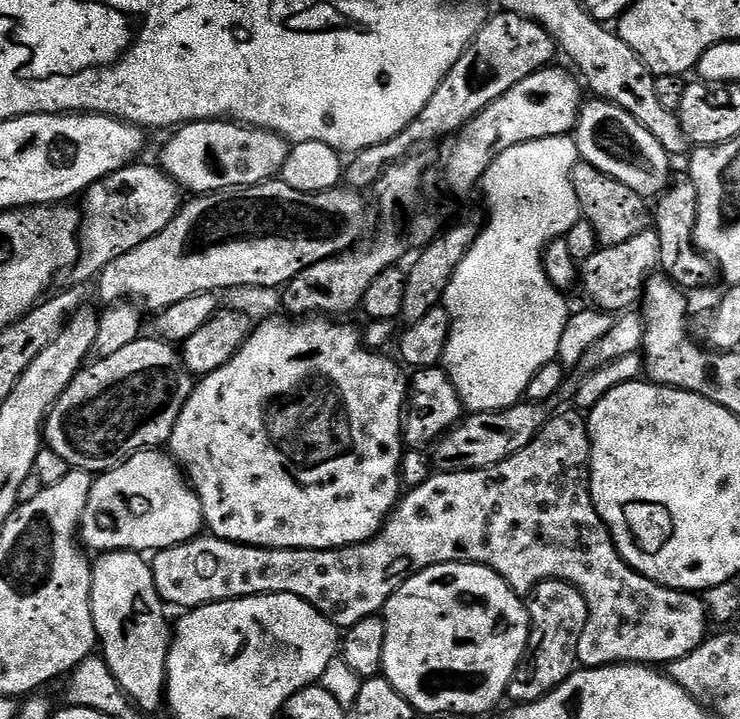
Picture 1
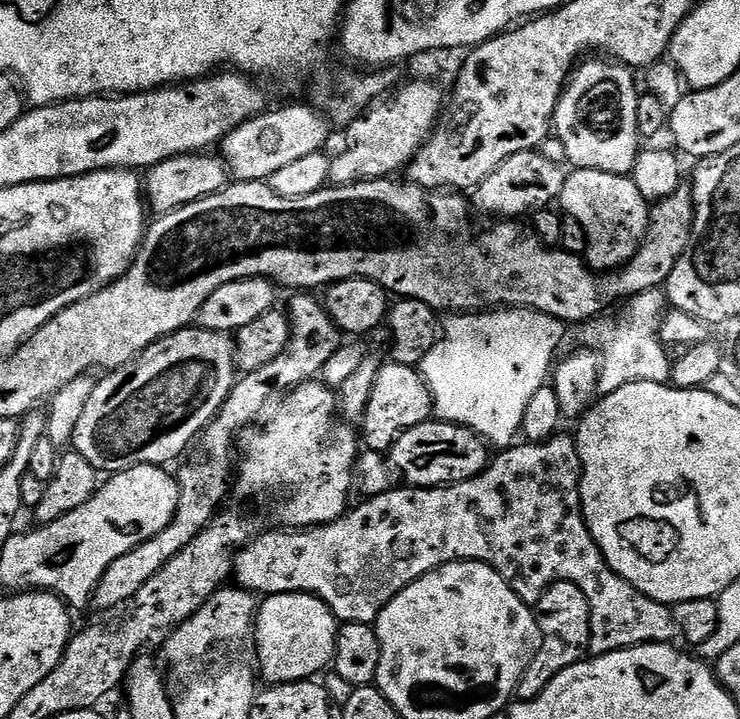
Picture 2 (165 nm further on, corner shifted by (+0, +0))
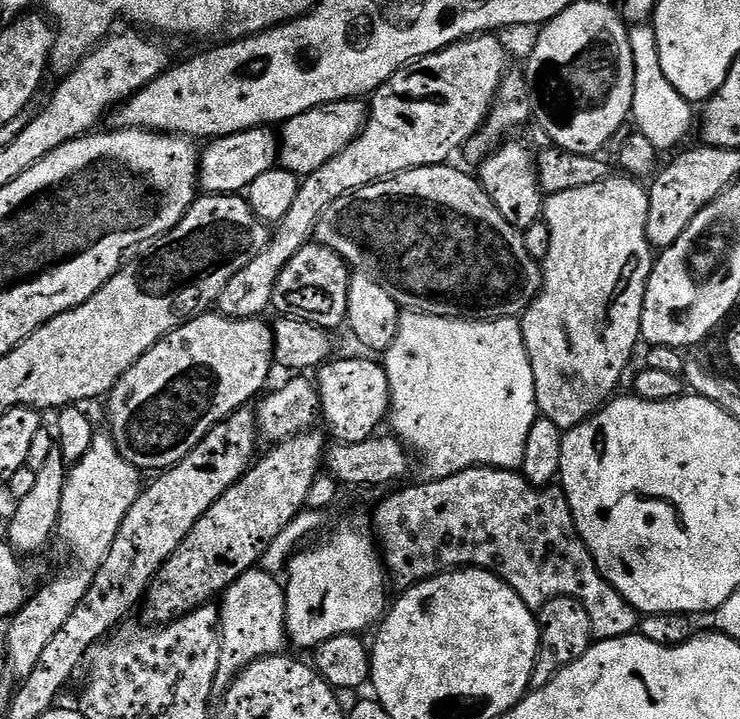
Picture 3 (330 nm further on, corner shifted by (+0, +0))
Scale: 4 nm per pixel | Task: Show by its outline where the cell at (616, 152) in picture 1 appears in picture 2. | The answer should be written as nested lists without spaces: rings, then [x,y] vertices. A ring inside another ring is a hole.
[[[588,60],[575,69],[570,83],[565,87],[556,107],[554,136],[566,150],[566,161],[573,169],[589,168],[606,170],[610,174],[626,176],[631,173],[636,156],[642,150],[642,139],[638,128],[639,95],[633,69],[619,63],[604,60]]]

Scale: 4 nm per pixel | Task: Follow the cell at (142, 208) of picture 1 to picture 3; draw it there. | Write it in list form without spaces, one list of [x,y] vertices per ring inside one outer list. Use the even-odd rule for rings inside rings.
[[[271,127],[251,128],[238,134],[218,136],[208,149],[200,152],[200,175],[198,184],[205,193],[230,196],[243,193],[254,178],[266,174],[278,164],[278,136]]]

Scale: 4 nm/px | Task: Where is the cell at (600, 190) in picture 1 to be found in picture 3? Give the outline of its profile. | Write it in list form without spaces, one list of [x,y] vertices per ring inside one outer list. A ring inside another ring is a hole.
[[[612,174],[607,180],[594,182],[594,186],[578,186],[578,190],[562,190],[551,193],[544,202],[542,220],[550,230],[550,254],[546,254],[546,258],[542,261],[544,285],[540,287],[536,301],[525,310],[520,320],[520,329],[524,335],[528,356],[532,359],[537,413],[543,419],[554,422],[554,426],[558,426],[561,430],[576,428],[583,424],[617,395],[616,387],[619,386],[620,379],[623,378],[624,371],[627,370],[628,363],[631,362],[632,355],[636,352],[636,343],[639,345],[642,340],[640,323],[644,309],[644,295],[654,263],[654,249],[648,243],[648,193],[645,185],[640,185],[643,183],[632,178],[625,178],[623,175],[620,176]]]

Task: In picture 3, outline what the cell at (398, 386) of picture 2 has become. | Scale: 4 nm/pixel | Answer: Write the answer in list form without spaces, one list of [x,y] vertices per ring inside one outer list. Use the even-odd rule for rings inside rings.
[[[333,358],[320,365],[315,381],[320,390],[322,420],[328,423],[327,431],[330,436],[332,431],[333,441],[346,444],[366,442],[381,431],[380,423],[389,419],[392,395],[383,363]]]

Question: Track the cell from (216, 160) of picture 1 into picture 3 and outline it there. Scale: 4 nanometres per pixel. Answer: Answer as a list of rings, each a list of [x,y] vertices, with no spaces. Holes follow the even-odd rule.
[[[363,99],[339,100],[333,104],[325,104],[322,108],[306,110],[306,114],[298,114],[298,118],[284,121],[278,132],[278,164],[279,167],[293,172],[301,178],[309,176],[318,166],[326,166],[330,158],[334,158],[350,142],[354,142],[364,128],[368,119],[368,108]]]

